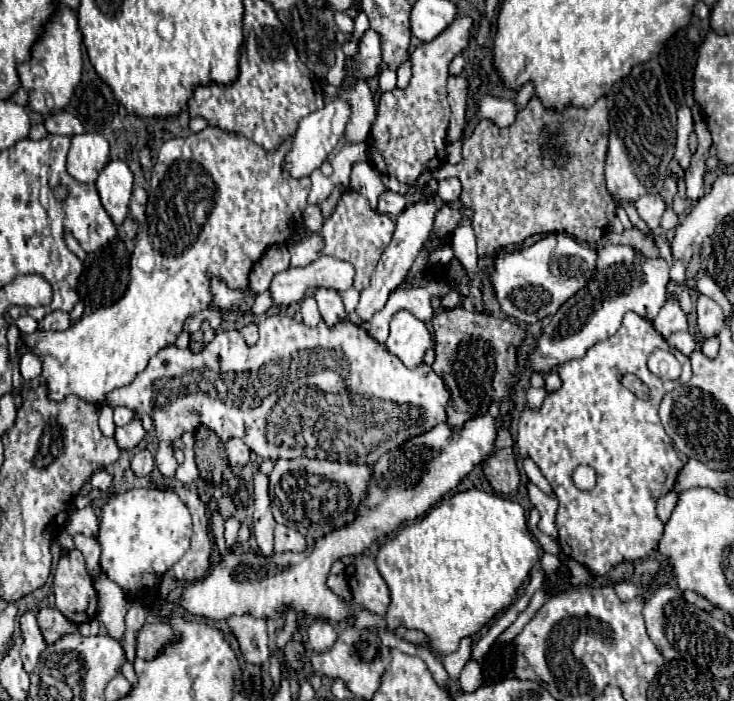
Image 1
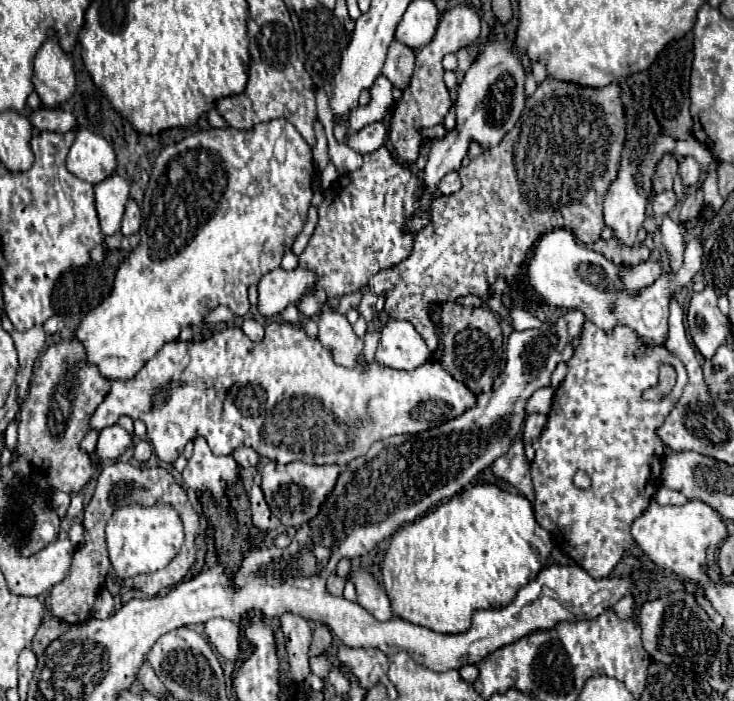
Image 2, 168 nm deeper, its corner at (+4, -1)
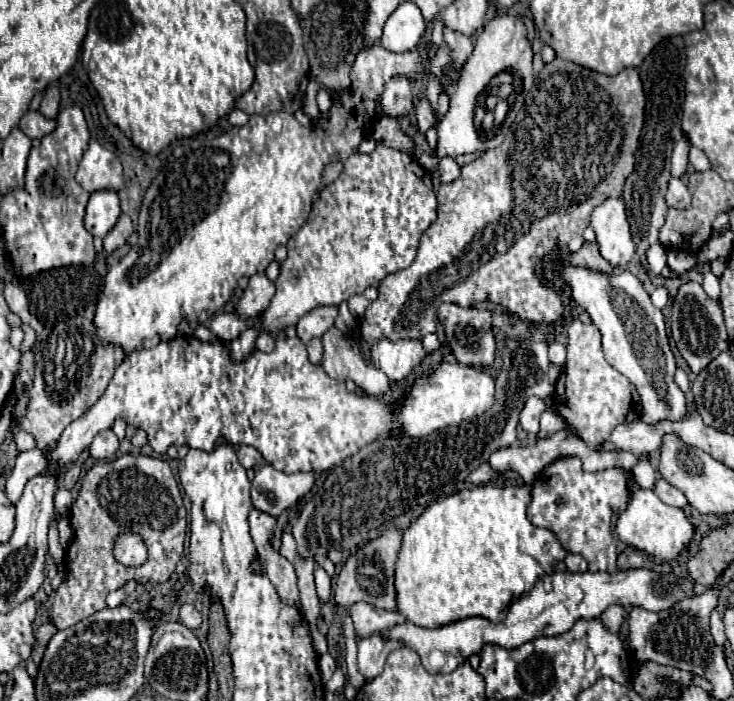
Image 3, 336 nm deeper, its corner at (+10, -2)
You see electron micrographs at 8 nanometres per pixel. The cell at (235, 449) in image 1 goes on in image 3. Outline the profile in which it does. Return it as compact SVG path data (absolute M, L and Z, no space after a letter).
M237 446L237 458L245 468L255 468L263 456L253 446Z

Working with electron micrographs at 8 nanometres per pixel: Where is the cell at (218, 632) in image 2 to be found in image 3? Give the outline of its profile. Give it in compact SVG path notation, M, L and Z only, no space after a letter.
M189 604L181 606L181 620L183 620L183 624L185 624L187 628L191 628L191 630L201 628L201 624L203 624L201 612L199 612L195 606L189 606Z

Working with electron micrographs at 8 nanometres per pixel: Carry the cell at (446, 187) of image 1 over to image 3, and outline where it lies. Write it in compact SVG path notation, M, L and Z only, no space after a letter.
M443 158L437 166L437 172L439 172L441 184L451 184L453 180L459 178L459 166L453 158Z

